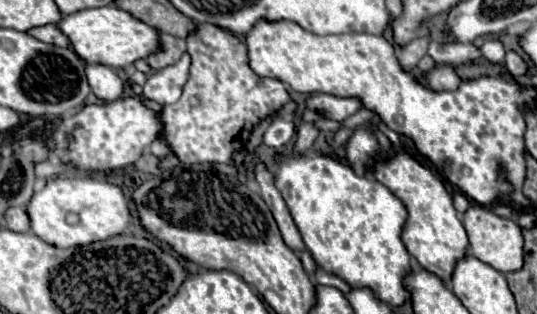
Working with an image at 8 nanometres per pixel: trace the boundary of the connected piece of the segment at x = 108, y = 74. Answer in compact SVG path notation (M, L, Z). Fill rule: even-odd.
M88 64L86 76L88 76L88 84L90 84L92 92L104 102L112 102L112 100L120 98L124 92L124 82L116 74L116 70L110 66Z

